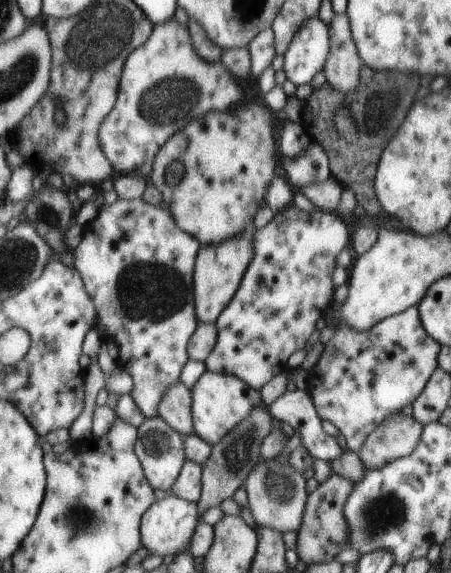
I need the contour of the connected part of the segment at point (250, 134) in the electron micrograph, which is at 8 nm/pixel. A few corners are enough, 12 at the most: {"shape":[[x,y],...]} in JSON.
{"shape":[[257,101],[193,119],[148,182],[184,232],[253,229],[280,150]]}

